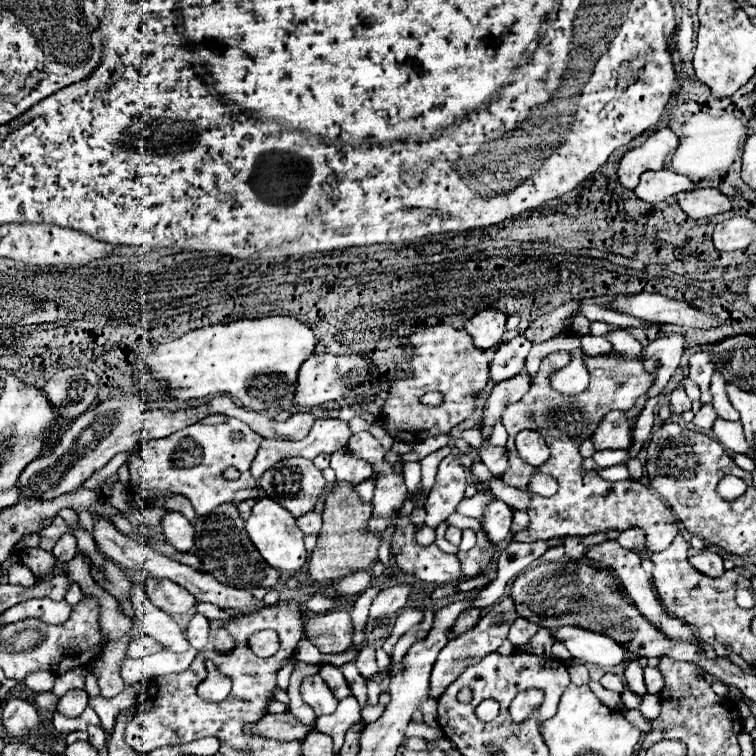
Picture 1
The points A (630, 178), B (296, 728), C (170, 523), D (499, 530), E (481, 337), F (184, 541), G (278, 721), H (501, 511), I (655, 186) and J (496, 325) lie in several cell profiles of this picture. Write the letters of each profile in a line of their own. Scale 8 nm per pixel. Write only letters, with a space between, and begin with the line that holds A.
A
B G
C F
D H
E J
I

